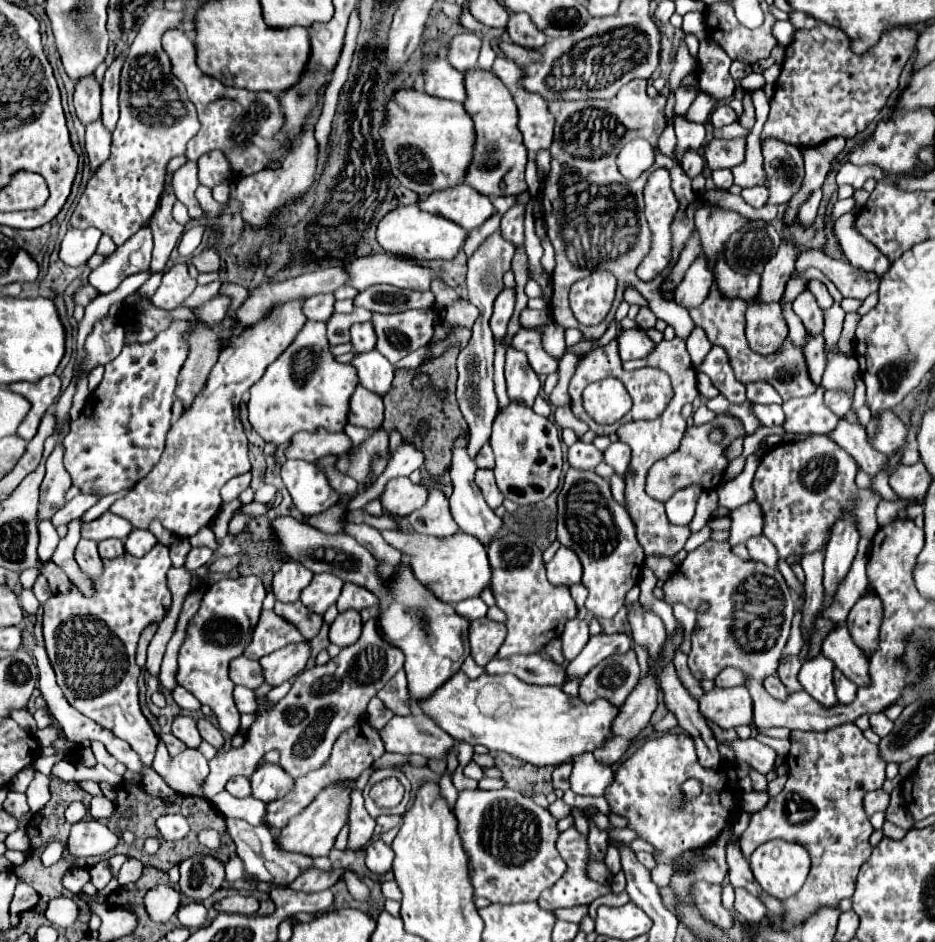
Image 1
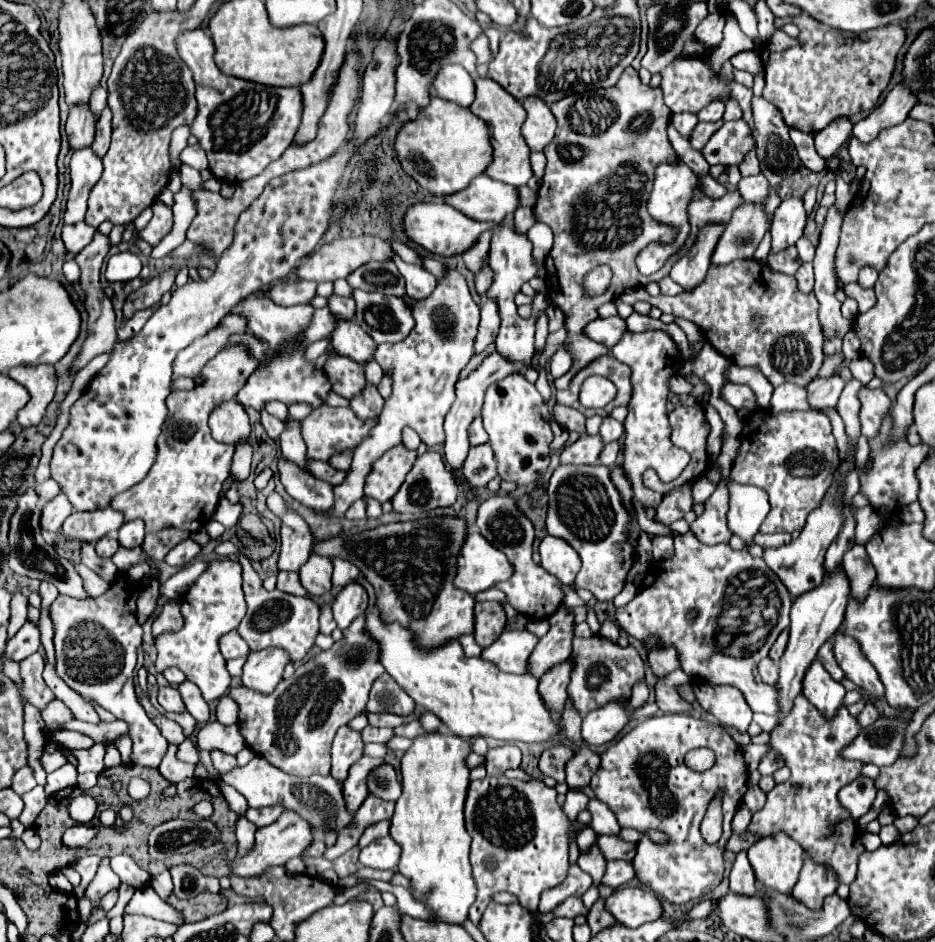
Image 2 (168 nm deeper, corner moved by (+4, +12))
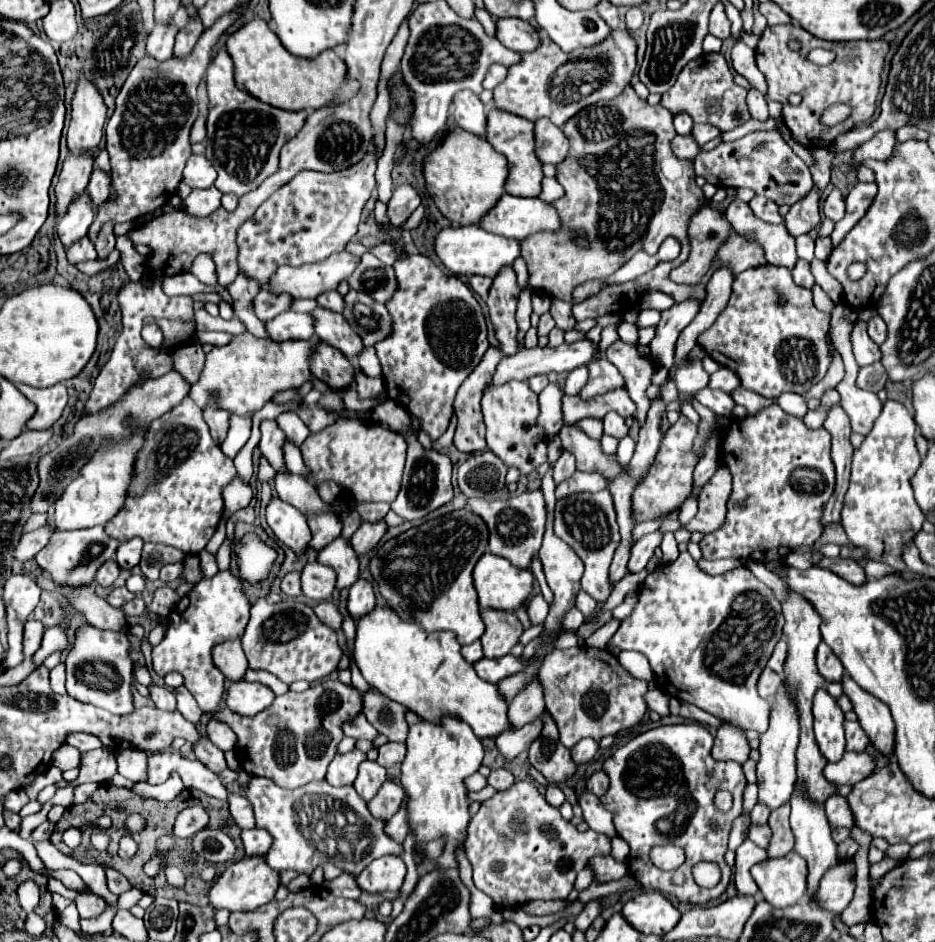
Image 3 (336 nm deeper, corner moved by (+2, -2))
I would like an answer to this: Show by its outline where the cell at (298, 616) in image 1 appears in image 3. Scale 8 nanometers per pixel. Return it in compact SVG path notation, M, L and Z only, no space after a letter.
M292 570L282 578L282 592L288 594L288 596L300 596L302 594L302 590L300 590L300 572L298 570Z

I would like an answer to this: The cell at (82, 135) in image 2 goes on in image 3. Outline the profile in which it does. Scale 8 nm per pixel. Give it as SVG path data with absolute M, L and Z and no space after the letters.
M66 158L62 172L58 176L58 184L54 188L56 192L56 218L64 218L68 212L68 206L86 190L88 180L92 174L92 158Z

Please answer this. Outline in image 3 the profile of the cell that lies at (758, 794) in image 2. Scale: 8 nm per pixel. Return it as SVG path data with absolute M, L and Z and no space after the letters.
M750 826L750 840L760 846L760 848L768 848L768 842L770 842L770 836L772 836L772 830L768 826Z

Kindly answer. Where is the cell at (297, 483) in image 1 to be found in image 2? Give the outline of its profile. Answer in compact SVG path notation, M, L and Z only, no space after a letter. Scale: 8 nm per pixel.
M288 420L286 430L280 434L280 454L284 460L294 462L298 468L308 470L308 456L306 456L306 444L300 436L298 420Z

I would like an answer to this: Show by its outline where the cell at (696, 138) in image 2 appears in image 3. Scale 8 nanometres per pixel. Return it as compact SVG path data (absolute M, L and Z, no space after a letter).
M674 136L674 140L670 142L672 152L678 158L686 158L686 160L694 160L700 154L700 146L694 142L692 136Z

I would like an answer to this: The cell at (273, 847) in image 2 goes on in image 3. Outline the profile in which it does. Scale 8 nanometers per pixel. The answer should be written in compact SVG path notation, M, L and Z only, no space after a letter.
M242 858L232 866L228 866L218 876L218 880L212 884L208 892L208 900L214 910L226 908L228 912L250 912L250 910L256 910L258 906L268 904L274 898L278 886L280 886L278 872L270 870L264 858Z

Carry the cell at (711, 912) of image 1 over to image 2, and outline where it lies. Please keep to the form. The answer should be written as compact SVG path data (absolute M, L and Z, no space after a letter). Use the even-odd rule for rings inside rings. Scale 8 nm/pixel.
M664 714L664 716L648 718L642 724L638 724L632 732L624 734L622 740L608 746L600 754L600 758L602 758L602 764L600 764L598 772L592 776L590 788L594 790L598 800L602 800L610 806L610 810L616 814L620 826L636 828L638 832L642 832L642 838L638 840L638 852L632 860L642 886L646 886L648 890L656 892L658 896L666 898L670 904L676 904L676 906L696 902L702 896L710 894L722 880L724 844L730 838L730 832L732 832L730 822L732 822L732 818L738 810L738 804L742 802L742 796L746 792L748 770L746 770L746 764L742 758L742 748L738 744L734 744L734 740L726 732L722 732L718 728L718 724L694 718L690 714ZM700 746L716 752L716 764L706 772L694 772L694 770L686 768L686 764L684 764L684 754L688 750L694 750ZM718 794L722 794L724 832L716 844L708 844L708 842L704 842L704 838L700 834L700 822L702 822L710 802ZM648 830L664 832L668 840L662 844L652 842L652 838L648 836Z

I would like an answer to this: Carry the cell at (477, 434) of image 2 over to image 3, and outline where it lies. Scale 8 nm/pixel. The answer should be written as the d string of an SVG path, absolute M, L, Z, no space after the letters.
M488 348L482 362L474 368L474 372L458 388L458 394L454 400L454 412L458 418L454 446L460 452L470 454L470 452L482 452L486 448L480 398L484 394L484 386L492 380L502 356L504 354L500 350Z

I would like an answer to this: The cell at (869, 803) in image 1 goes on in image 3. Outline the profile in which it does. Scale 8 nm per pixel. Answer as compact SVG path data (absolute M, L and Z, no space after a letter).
M832 794L826 798L824 802L824 810L826 810L826 818L830 822L830 826L838 828L852 828L854 826L854 818L850 818L850 810L846 806L846 798Z

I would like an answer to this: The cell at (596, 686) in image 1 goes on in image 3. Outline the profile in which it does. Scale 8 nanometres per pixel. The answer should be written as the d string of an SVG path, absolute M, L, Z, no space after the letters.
M590 646L554 650L544 658L538 680L544 690L546 710L550 710L550 716L556 720L560 742L566 748L572 748L586 736L602 740L604 736L632 728L648 710L644 704L648 682L630 676L608 650Z

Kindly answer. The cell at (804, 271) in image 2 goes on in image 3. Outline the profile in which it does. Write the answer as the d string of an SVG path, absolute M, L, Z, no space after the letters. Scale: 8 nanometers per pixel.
M798 258L796 266L792 270L792 278L794 278L794 282L798 282L798 286L806 286L806 288L814 286L814 276L810 274L810 264L806 260Z

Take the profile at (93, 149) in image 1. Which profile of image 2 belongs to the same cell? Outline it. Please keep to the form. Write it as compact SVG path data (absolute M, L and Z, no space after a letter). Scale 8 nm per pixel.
M92 146L80 148L72 154L70 160L70 196L66 202L66 212L64 212L64 222L74 224L84 220L86 212L86 200L92 190L92 186L100 180L102 176L102 160L96 156Z

